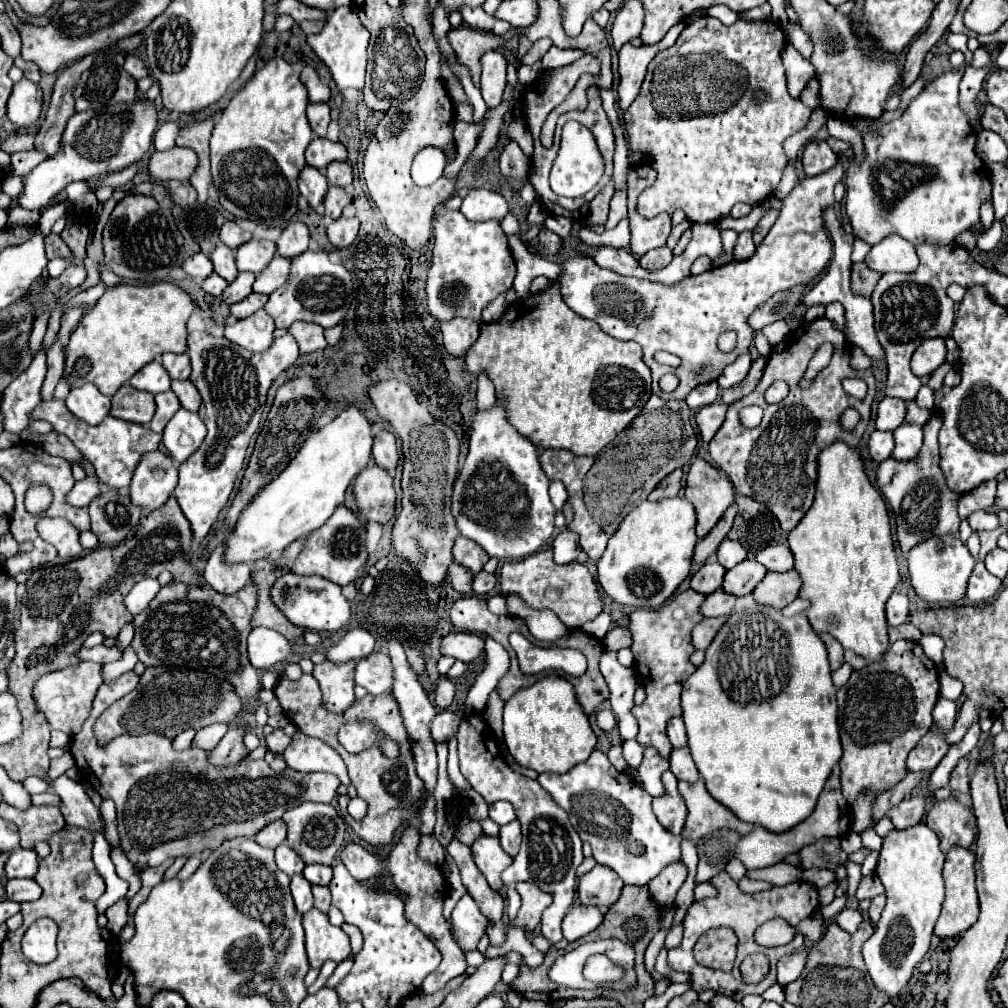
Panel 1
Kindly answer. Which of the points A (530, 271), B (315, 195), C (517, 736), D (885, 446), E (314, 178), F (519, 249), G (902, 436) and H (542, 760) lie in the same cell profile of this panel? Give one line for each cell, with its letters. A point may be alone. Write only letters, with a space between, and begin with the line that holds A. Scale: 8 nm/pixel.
A F
B E
C H
D
G

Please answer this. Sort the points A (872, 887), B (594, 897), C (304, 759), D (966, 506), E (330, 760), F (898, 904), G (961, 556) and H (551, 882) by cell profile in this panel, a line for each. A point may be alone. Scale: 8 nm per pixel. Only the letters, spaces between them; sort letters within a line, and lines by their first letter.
A
B
C E
D
F
G
H

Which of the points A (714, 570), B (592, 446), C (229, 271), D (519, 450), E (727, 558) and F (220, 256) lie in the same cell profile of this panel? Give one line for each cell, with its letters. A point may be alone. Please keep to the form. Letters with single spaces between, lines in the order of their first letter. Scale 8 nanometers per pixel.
A
B
C F
D
E

